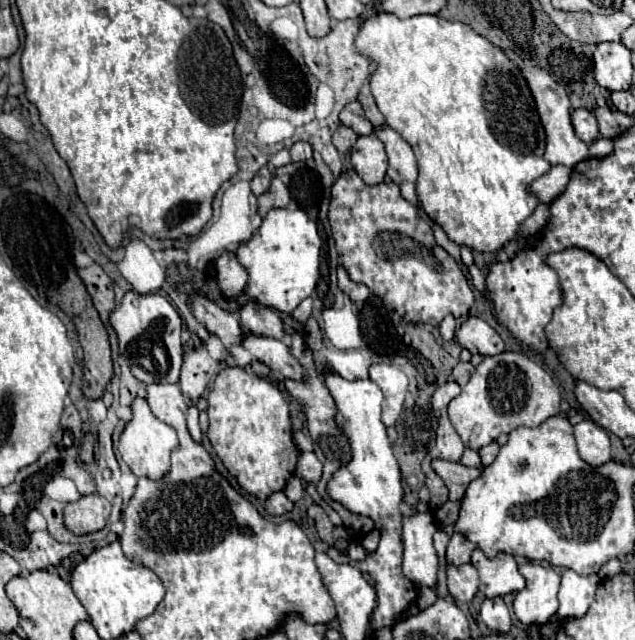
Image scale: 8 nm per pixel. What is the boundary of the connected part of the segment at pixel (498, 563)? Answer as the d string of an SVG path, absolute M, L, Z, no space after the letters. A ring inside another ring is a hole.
M474 549L472 565L478 569L480 591L486 597L502 597L524 587L524 577L520 575L514 557L508 553L500 553L494 559L488 559L480 549Z

